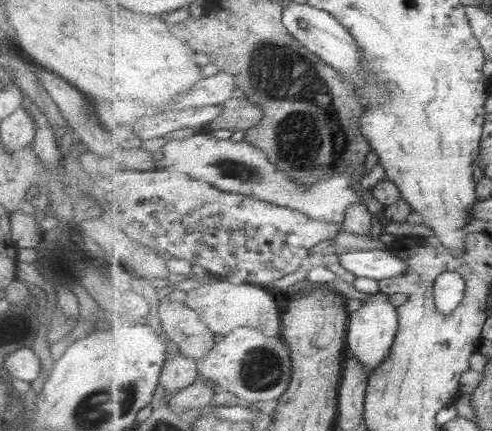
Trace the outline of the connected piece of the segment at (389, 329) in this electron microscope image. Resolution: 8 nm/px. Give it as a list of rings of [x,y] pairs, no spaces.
[[[382,292],[365,299],[365,306],[350,314],[349,334],[346,346],[352,350],[352,358],[356,358],[370,374],[384,364],[388,354],[392,352],[400,330],[398,309],[388,303],[388,296]]]

